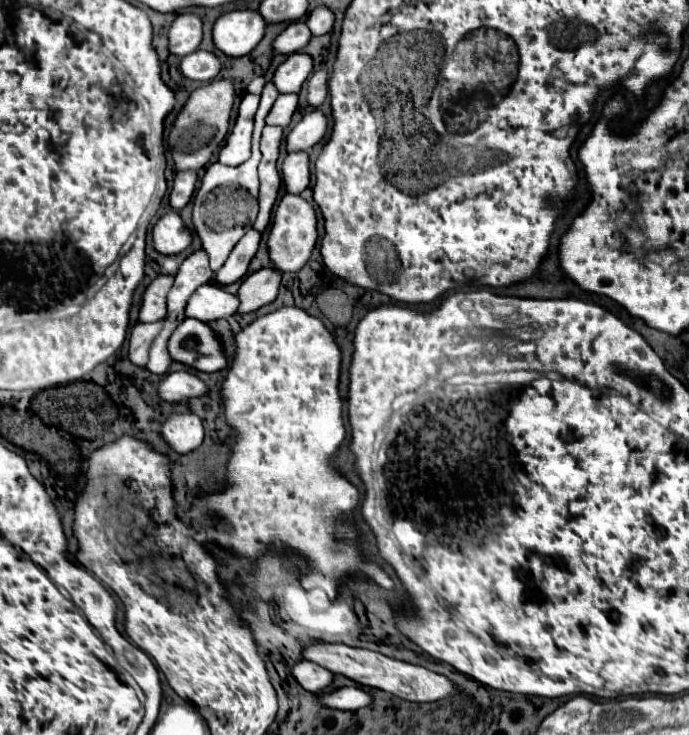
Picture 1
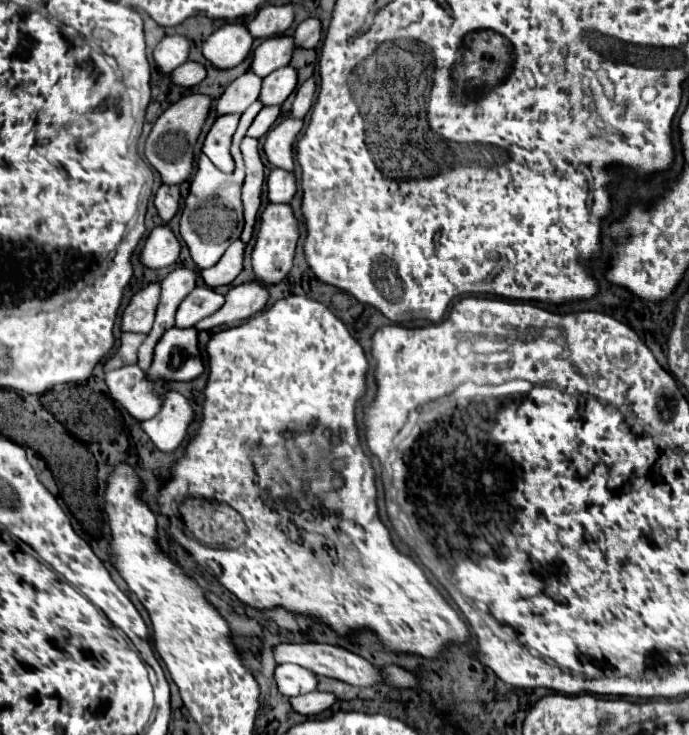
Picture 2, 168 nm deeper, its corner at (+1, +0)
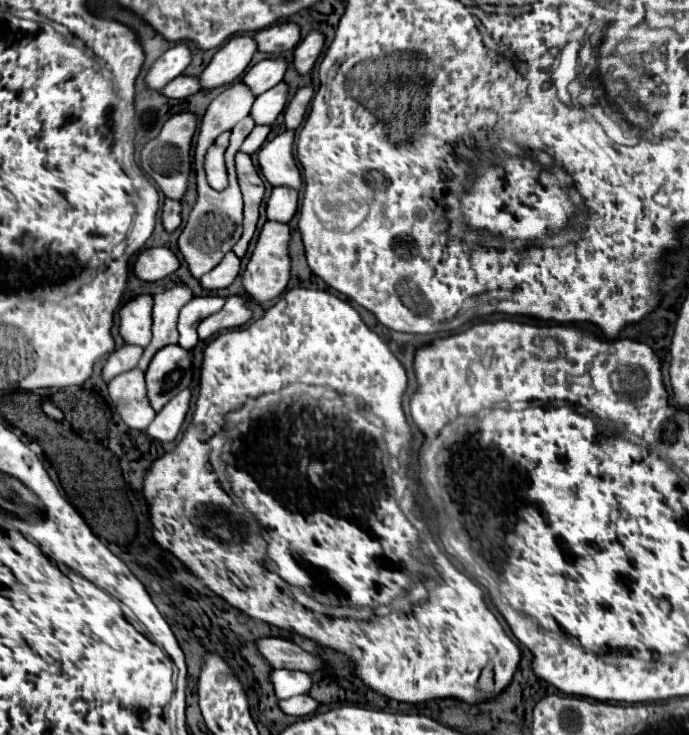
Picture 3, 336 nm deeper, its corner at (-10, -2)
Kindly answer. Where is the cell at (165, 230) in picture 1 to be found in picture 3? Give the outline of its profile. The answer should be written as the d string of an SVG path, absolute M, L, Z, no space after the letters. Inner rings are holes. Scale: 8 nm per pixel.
M168 246L146 248L138 254L134 262L134 274L146 282L162 280L174 274L178 268L180 268L180 260Z

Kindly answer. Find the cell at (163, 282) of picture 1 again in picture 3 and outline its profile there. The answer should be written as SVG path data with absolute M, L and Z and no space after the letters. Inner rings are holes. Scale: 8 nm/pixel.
M150 294L136 296L120 310L120 334L126 344L138 344L142 348L152 340L152 308L154 298Z

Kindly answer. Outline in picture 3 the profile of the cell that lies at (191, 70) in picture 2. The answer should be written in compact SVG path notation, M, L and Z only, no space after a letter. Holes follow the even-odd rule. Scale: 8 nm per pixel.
M180 74L172 82L168 82L166 88L162 88L162 94L166 94L168 98L188 98L188 96L200 92L200 88L202 88L200 78Z

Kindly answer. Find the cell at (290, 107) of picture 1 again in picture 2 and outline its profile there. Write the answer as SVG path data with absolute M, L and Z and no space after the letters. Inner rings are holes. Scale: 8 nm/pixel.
M267 106L267 108L263 108L263 110L255 116L253 124L249 126L247 136L251 136L251 138L261 138L261 136L265 136L267 130L269 130L269 128L273 126L273 122L277 120L277 116L279 116L279 106Z

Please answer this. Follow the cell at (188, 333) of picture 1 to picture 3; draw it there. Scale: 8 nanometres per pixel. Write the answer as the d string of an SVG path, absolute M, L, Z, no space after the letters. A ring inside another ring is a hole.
M170 344L156 352L146 370L148 400L154 410L162 410L170 398L188 388L192 382L192 362L194 350L184 350L180 344Z

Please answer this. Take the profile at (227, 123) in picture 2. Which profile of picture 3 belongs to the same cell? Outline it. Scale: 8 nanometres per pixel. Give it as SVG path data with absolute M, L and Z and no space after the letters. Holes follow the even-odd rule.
M230 132L220 134L206 154L206 176L216 190L224 190L228 186L228 170L224 162L224 152L228 148L228 142L230 142Z

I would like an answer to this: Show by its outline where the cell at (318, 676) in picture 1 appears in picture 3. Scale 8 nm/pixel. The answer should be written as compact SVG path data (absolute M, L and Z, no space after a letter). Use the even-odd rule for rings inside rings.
M272 670L270 680L274 684L278 698L292 698L298 694L308 694L312 690L312 676L300 670Z

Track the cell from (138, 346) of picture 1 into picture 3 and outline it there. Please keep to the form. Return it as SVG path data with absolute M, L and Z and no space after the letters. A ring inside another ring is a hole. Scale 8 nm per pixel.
M126 344L126 346L114 350L114 352L108 356L108 362L106 362L104 370L102 370L104 380L110 382L114 376L136 368L136 366L138 366L138 360L140 360L140 356L142 356L142 350L144 350L144 348L132 346L132 344Z

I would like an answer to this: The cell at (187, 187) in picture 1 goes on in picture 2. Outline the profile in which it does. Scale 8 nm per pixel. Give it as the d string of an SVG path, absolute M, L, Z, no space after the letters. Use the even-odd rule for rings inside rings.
M161 186L155 194L155 208L163 222L169 222L179 210L179 186Z

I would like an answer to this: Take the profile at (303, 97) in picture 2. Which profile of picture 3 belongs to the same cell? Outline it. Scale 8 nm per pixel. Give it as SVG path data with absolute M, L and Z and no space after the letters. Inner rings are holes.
M304 86L304 88L300 88L296 92L296 96L290 100L290 104L284 110L284 124L286 124L286 128L292 128L292 130L300 128L312 98L314 98L314 88L312 86Z

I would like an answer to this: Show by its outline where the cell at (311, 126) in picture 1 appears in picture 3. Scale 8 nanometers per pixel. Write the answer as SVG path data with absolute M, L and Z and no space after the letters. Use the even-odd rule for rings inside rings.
M284 130L258 152L260 174L272 186L290 186L298 190L302 184L300 170L292 154L292 144L294 130Z

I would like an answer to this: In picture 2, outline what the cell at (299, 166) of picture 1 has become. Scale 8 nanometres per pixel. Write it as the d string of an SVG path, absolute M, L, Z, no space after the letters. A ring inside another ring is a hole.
M271 170L267 176L267 198L273 204L287 204L295 196L295 176L285 170Z

